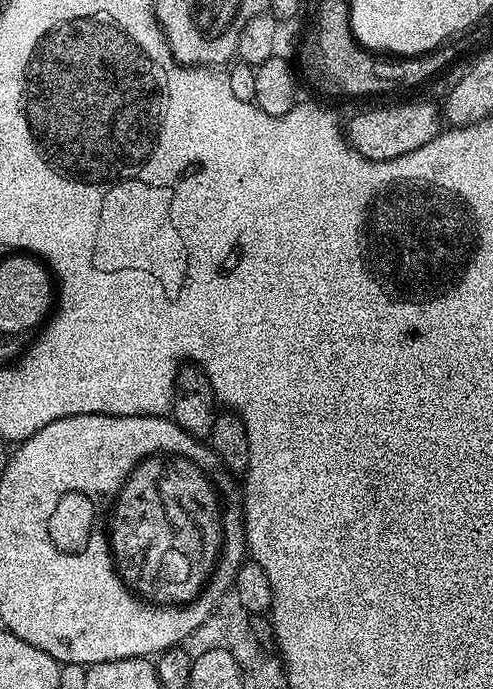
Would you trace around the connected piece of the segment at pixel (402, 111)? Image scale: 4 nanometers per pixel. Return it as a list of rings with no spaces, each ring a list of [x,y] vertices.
[[[412,100],[409,104],[388,104],[385,108],[368,108],[349,124],[346,135],[352,149],[371,160],[393,160],[418,146],[426,146],[442,130],[442,112],[428,100]]]

